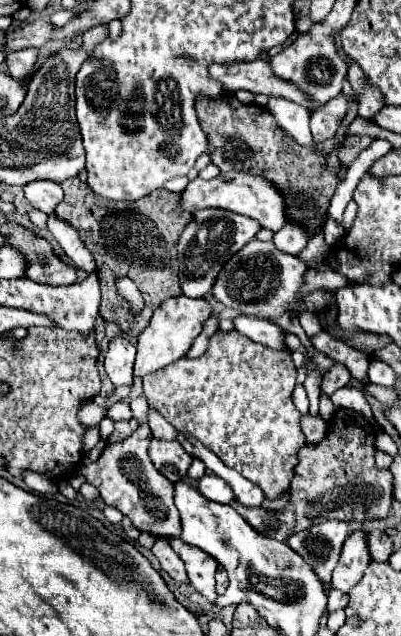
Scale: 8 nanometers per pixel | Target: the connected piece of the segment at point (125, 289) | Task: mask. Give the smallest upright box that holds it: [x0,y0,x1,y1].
[116,277,144,311]

